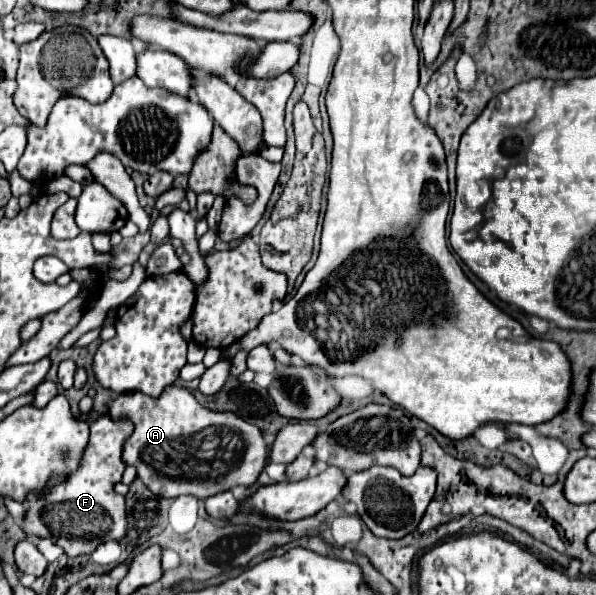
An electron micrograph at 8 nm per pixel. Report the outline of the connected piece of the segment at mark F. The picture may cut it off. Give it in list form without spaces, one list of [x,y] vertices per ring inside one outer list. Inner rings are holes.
[[[109,414],[91,422],[91,438],[83,450],[79,468],[73,470],[65,482],[55,484],[49,490],[29,492],[25,496],[27,512],[23,518],[23,532],[27,536],[49,538],[61,546],[67,556],[89,556],[95,548],[107,540],[121,540],[127,536],[127,512],[125,496],[113,488],[121,482],[125,462],[121,458],[125,440],[133,434],[133,422],[129,418],[113,420]]]

